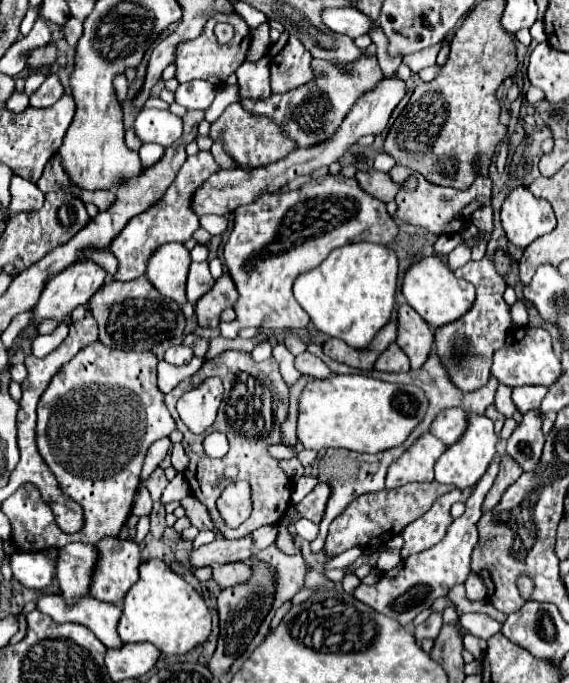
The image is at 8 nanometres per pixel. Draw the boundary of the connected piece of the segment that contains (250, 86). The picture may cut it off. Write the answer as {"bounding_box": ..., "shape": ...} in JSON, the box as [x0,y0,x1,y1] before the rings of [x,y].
{"bounding_box":[237,58,271,98],"shape":[[[269,58],[257,62],[245,60],[237,68],[237,82],[241,86],[241,98],[265,98],[271,94],[269,88]]]}

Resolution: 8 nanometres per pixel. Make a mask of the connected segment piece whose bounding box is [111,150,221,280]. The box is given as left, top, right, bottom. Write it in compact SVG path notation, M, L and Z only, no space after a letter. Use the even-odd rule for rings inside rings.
M199 150L193 156L187 156L185 164L181 166L181 170L177 172L177 178L173 180L173 184L167 188L167 192L163 194L161 200L157 200L151 208L147 208L143 214L139 214L137 218L131 218L129 224L125 226L125 230L119 234L117 242L113 242L113 254L119 260L119 272L113 276L115 280L133 280L145 274L145 262L149 258L149 254L165 244L165 242L185 242L191 238L191 234L199 228L199 216L195 214L191 202L193 202L193 194L197 192L197 188L215 172L219 172L221 166L215 162L211 152L203 152Z

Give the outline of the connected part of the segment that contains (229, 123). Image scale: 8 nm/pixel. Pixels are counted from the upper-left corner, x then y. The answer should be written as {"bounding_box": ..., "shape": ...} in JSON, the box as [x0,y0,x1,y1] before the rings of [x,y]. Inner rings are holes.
{"bounding_box":[211,104,295,166],"shape":[[[231,104],[217,122],[211,124],[211,138],[215,140],[219,136],[219,132],[225,132],[223,140],[225,140],[225,152],[229,152],[239,166],[265,166],[271,162],[277,162],[279,158],[283,158],[285,154],[289,154],[291,150],[295,150],[293,142],[289,142],[289,138],[285,138],[281,134],[281,130],[277,130],[277,126],[265,118],[265,116],[253,116],[249,112],[245,112],[241,108],[241,104]]]}

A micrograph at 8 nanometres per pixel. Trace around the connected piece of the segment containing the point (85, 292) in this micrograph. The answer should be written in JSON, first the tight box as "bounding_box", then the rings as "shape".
{"bounding_box":[17,262,105,342],"shape":[[[81,262],[81,266],[69,266],[69,270],[65,270],[65,274],[57,274],[57,278],[51,278],[45,286],[45,290],[41,292],[41,298],[39,302],[35,304],[35,308],[31,310],[33,312],[33,320],[29,326],[25,326],[17,340],[23,342],[23,340],[29,340],[37,334],[37,326],[45,320],[45,318],[53,318],[57,322],[63,322],[77,306],[85,306],[89,302],[89,298],[97,292],[97,288],[105,282],[105,270],[101,266],[97,266],[95,262]]]}

